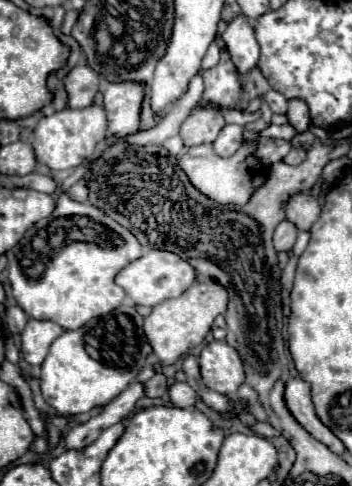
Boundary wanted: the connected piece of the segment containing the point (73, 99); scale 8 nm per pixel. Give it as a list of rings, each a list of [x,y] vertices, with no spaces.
[[[73,67],[65,77],[65,91],[67,91],[67,107],[81,109],[93,103],[95,93],[99,91],[99,75],[91,73],[85,67]]]

